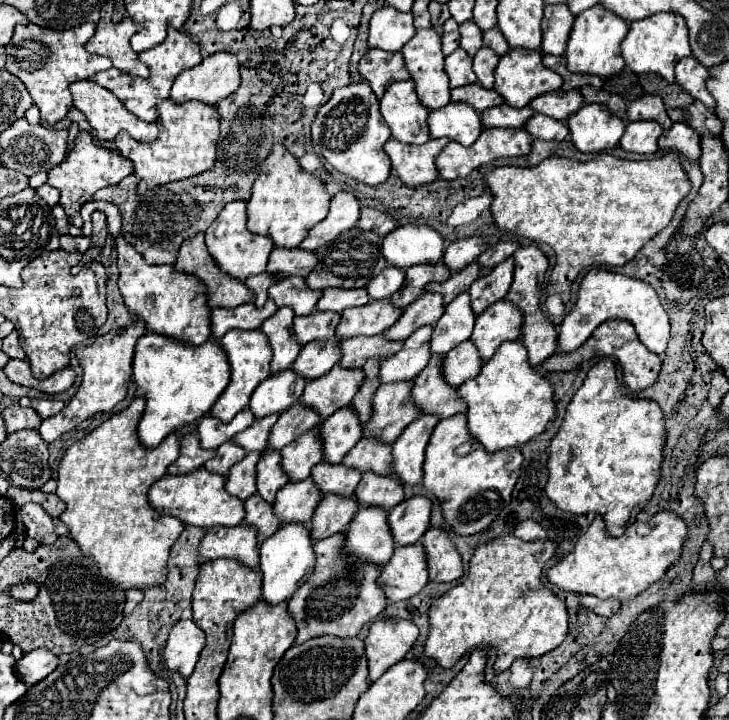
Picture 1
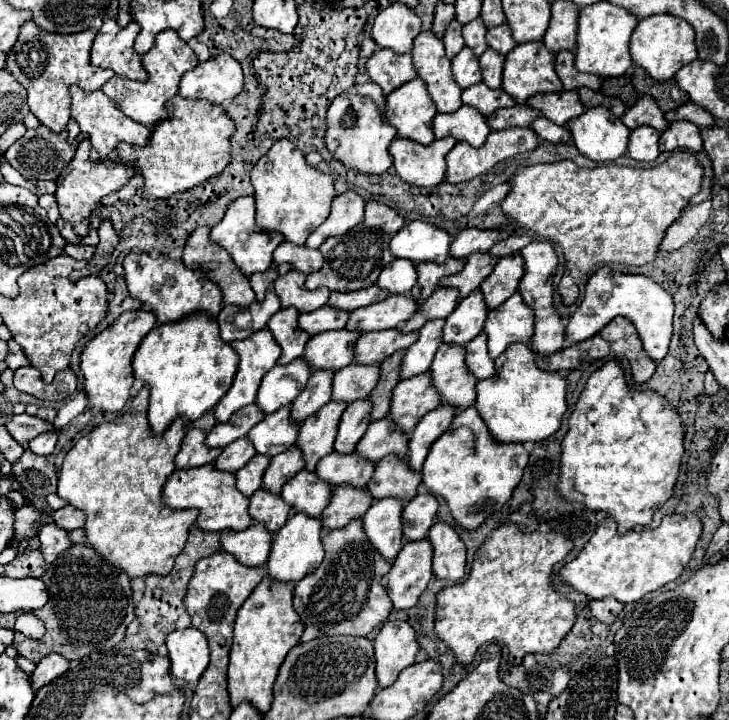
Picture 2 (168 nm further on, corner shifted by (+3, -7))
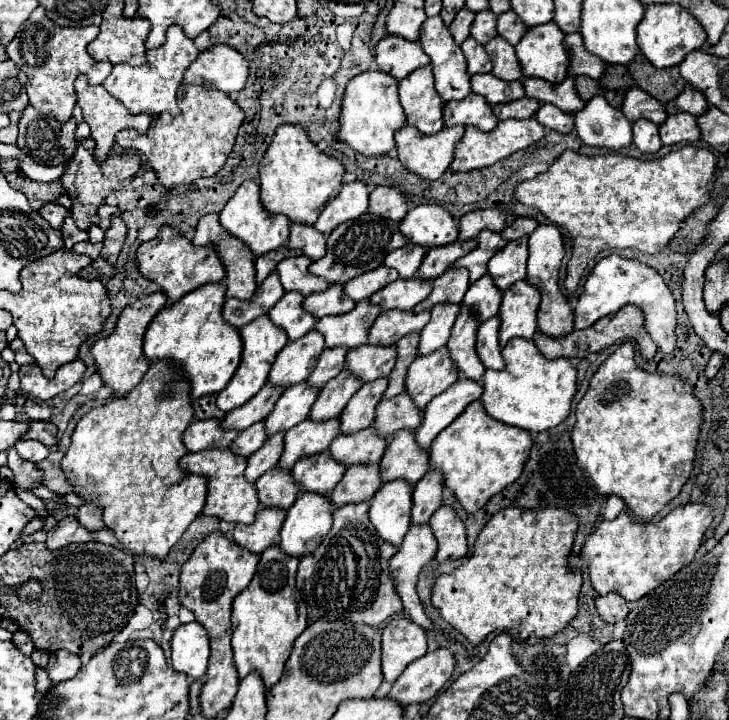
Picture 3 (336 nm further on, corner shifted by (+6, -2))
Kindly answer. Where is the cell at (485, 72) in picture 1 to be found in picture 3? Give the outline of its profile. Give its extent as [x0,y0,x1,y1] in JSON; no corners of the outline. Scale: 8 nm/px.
[485,36,523,80]

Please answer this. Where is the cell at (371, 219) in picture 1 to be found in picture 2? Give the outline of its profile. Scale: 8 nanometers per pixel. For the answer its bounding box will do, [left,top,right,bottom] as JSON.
[364,203,404,233]

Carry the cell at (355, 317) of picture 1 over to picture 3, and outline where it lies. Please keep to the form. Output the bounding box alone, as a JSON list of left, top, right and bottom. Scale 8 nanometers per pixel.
[371,278,431,310]

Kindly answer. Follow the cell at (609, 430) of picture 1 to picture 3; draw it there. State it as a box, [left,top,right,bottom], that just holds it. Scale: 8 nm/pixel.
[571,342,703,520]

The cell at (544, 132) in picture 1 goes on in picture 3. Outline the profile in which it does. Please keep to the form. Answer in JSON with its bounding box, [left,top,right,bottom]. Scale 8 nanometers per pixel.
[535,104,575,134]

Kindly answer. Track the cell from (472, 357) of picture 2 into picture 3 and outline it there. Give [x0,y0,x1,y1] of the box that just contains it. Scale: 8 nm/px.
[477,316,505,370]

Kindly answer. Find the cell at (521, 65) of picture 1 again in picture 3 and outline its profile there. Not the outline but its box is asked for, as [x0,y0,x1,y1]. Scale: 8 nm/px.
[515,22,569,84]

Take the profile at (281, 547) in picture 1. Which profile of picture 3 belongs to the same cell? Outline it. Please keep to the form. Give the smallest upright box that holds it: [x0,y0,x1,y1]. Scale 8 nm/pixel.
[281,492,333,556]

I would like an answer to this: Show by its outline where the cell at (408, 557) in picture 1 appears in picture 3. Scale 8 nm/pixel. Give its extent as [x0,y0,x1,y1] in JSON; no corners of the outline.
[391,524,437,630]

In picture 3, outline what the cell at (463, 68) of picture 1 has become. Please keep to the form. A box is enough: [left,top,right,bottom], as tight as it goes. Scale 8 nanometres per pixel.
[461,36,493,76]

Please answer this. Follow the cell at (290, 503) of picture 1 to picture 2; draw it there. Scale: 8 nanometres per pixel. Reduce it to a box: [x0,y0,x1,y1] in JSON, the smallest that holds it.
[282,471,332,517]

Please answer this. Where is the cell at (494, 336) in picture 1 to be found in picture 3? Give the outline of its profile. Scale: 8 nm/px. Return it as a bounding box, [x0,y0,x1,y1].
[499,280,541,348]

